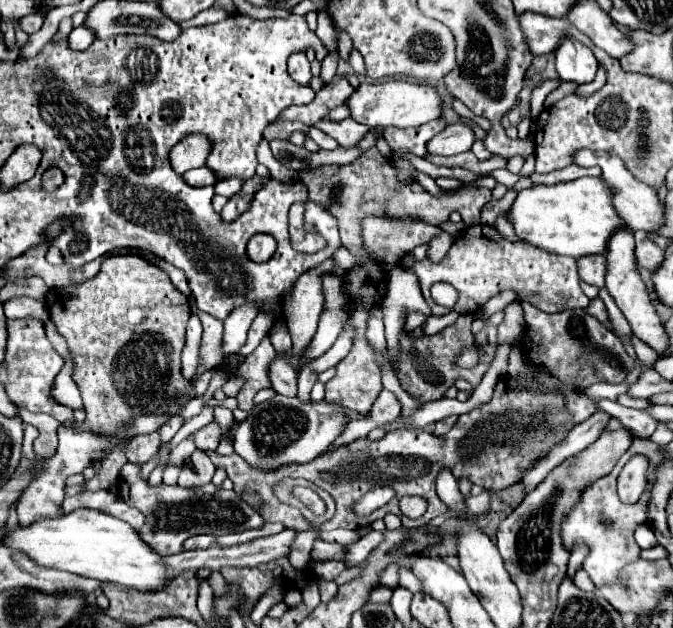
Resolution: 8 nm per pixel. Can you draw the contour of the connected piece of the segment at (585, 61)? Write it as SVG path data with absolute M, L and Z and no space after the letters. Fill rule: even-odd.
M563 41L563 45L555 51L555 57L561 81L575 81L583 85L595 79L599 63L585 45L579 45L579 41Z

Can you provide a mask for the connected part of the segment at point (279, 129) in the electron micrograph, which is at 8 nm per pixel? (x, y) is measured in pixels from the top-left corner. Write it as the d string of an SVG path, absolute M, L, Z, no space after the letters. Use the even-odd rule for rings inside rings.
M275 121L271 125L267 125L265 129L265 137L271 141L271 139L287 139L293 131L307 131L309 127L303 125L303 123L293 123L293 121Z

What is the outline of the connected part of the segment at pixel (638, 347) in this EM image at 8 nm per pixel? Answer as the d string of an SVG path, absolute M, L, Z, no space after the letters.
M633 337L633 347L635 347L637 357L639 357L639 361L641 361L643 365L647 365L647 367L653 367L653 365L655 365L657 353L655 353L649 345L643 345L643 341L639 341L637 337Z

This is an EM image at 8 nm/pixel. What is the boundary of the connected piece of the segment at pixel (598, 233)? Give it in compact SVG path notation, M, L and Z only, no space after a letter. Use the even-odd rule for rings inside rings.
M583 177L571 183L557 183L551 187L535 185L519 191L509 219L521 241L547 249L555 255L583 257L591 253L605 253L609 239L615 231L625 229L627 223L613 205L613 191L601 177Z

